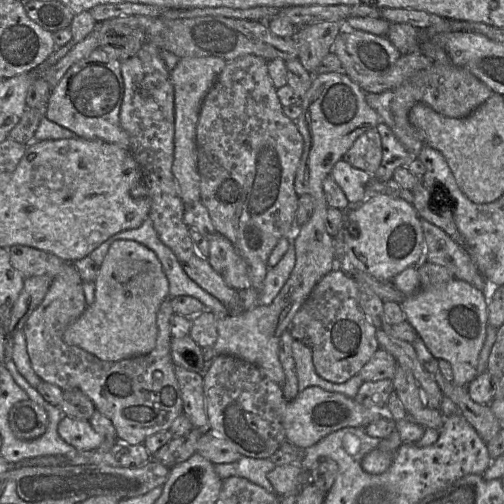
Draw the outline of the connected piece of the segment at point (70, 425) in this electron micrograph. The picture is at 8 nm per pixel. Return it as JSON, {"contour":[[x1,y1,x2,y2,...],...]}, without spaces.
{"contour":[[65,415,58,424,58,434,79,452,95,451,102,444,102,437,88,420,80,420]]}

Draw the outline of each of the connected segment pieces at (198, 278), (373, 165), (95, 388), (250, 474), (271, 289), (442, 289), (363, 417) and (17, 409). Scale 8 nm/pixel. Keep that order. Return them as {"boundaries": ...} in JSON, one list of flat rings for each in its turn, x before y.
{"boundaries":[[[147,40,135,55,121,61,124,96,120,108,120,125,129,136,129,151,141,171,141,180,131,189,131,196,150,199,148,216,160,240,173,251,187,275,226,307,228,315,239,315,245,310,237,290,229,287,207,258,199,254,190,236,189,227,184,222,187,207,172,173,175,134,174,87,170,77,171,71,163,61,161,51,159,46]],[[370,129,358,136,342,158,353,167,373,176,380,167,381,159,381,137,375,129]],[[65,262,62,271,53,278,43,301,23,326,31,366,42,381,62,390,78,388,85,393,95,409,112,421,120,442,143,444,147,437,170,430,174,420,184,413,171,349,173,337,170,334,170,319,175,314,172,298,169,296,160,305,156,321,156,345,150,353,117,362,103,361,63,340,65,329,87,307,83,280,73,262]],[[242,456,232,463,214,464,214,469,223,480,231,476,244,477,249,481,263,487,270,493,275,493,274,487,267,478,267,474,276,465,270,458,252,458]],[[288,239,289,246,279,262,268,268,263,289,260,292,259,305,269,305,278,295,287,279,289,278,295,265,294,240]],[[412,266,406,268,401,273,397,274,392,278,392,282,394,283,395,287,399,289,406,295,406,298,403,302,399,303,402,311,405,314,406,322,408,322,417,332,418,336,422,339,425,346,431,352,431,354,436,359,443,359,447,361,452,369,453,374,453,383,459,387,465,387,470,381,472,381,477,376,477,365,479,360,480,351,483,347,484,340,486,338,487,333,487,324,488,324,488,292,489,291,482,291,474,287,473,285,469,284,464,280,459,279,451,279,447,282,436,286,421,286,420,278,417,272,416,266]],[[310,386,298,392,296,397,287,402,283,414,283,427,286,440,305,449,315,445,328,434,345,427,365,427,380,418,386,409,366,408,355,399,344,394,329,392,318,386]],[[31,399,16,403,9,412,9,426,21,440,40,437,47,429,47,412]]]}

